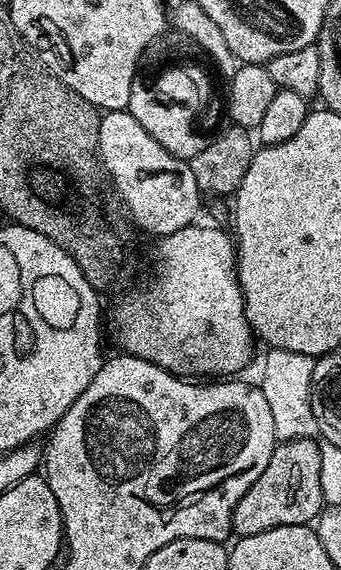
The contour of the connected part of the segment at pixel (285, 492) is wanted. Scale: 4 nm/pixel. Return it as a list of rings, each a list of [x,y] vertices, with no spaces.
[[[298,438],[278,443],[263,474],[251,482],[251,490],[247,490],[235,506],[232,535],[240,538],[263,534],[263,530],[275,530],[279,526],[312,525],[325,504],[323,486],[319,482],[320,469],[321,448],[316,439]]]

